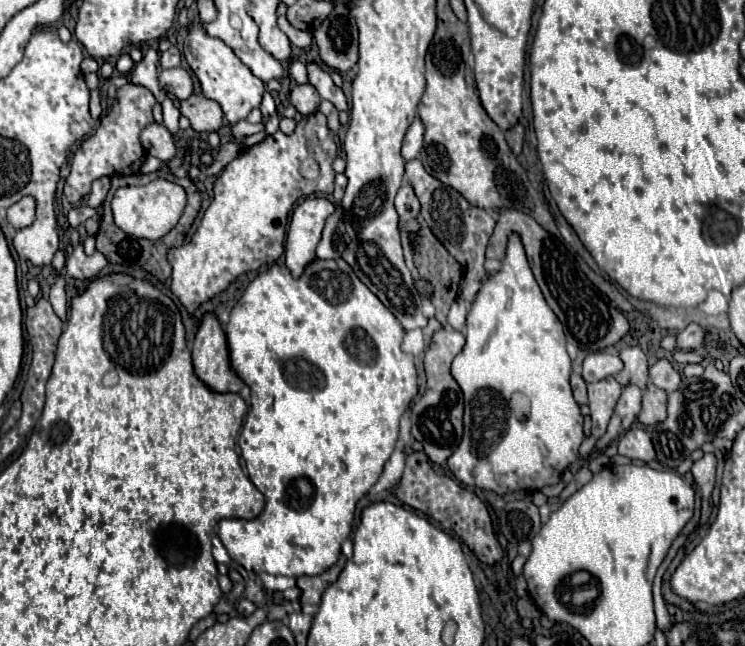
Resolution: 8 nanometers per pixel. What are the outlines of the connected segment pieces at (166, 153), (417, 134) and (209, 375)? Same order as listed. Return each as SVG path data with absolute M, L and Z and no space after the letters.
M150 123L140 135L140 143L148 155L158 157L162 163L170 163L176 155L174 135L162 123Z
M414 119L412 125L408 127L406 131L406 137L404 137L404 145L402 145L402 157L406 161L418 157L420 149L422 149L422 139L424 139L424 127L422 127L422 119Z
M206 313L192 347L192 363L196 375L218 393L240 393L244 381L236 375L230 365L230 351L226 343L226 333L220 319L214 313Z

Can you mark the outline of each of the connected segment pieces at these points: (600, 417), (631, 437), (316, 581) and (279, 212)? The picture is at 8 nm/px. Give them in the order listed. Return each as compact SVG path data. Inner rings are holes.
M606 377L598 383L590 383L588 385L588 403L590 403L590 415L592 415L592 431L590 437L586 437L586 441L580 447L580 457L584 459L598 437L604 435L606 425L612 417L612 411L616 407L616 401L620 399L622 393L622 385L614 379L614 377Z
M632 427L620 437L618 453L628 457L628 459L640 459L646 463L656 459L656 451L654 451L650 433L646 429L640 429L640 427Z
M304 575L304 577L298 577L296 583L298 583L298 587L302 589L300 601L302 601L304 605L318 605L320 599L322 599L322 591L328 587L328 583L326 583L320 575L316 575L316 577Z
M316 111L314 115L302 117L294 129L292 135L284 135L280 131L268 135L264 141L242 149L240 155L230 161L222 177L214 183L214 199L210 207L202 215L202 223L192 235L192 241L168 251L168 261L172 265L172 293L186 305L186 309L192 313L198 305L220 293L228 287L230 281L234 281L238 275L256 271L264 265L276 263L278 257L284 253L284 237L286 237L286 223L288 213L294 207L294 203L300 197L312 195L316 191L320 193L332 193L334 189L334 169L332 161L338 155L338 147L334 143L334 137L326 125L326 115Z

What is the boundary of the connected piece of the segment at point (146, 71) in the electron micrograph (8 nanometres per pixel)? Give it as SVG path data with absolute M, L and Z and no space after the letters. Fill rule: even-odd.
M150 49L144 59L134 65L134 69L130 71L130 81L150 89L158 103L161 104L166 99L166 93L158 83L158 51Z

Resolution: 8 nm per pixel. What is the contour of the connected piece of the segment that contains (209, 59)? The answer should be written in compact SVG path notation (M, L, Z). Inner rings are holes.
M194 25L190 29L188 39L184 43L184 55L202 85L204 97L218 101L224 111L224 117L230 123L246 119L248 113L260 105L264 83L252 75L252 71L234 55L234 51L230 51L226 43L222 43L222 39L206 35L206 29L202 25Z

